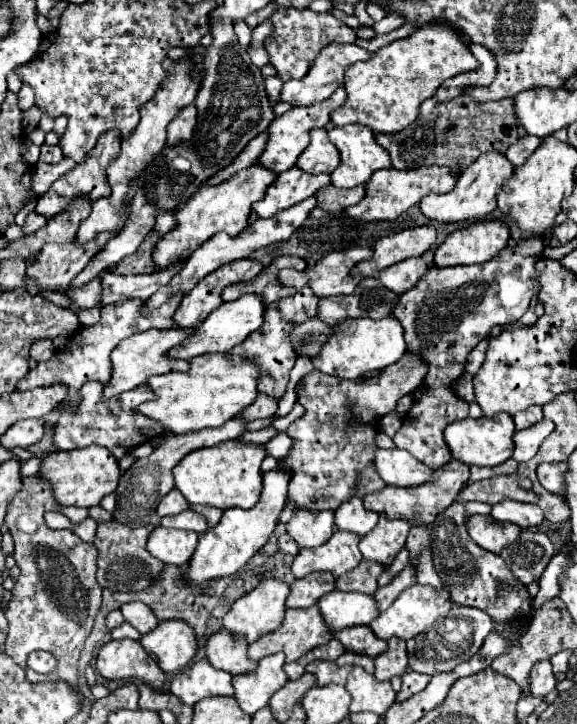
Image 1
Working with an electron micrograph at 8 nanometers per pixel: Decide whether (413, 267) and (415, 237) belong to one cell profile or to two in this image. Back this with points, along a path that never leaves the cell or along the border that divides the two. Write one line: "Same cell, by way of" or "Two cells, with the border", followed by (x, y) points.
Two cells, with the border (379, 279), (382, 270), (389, 268), (391, 265), (397, 264), (398, 262), (402, 262), (402, 260), (407, 260), (411, 257), (422, 257)

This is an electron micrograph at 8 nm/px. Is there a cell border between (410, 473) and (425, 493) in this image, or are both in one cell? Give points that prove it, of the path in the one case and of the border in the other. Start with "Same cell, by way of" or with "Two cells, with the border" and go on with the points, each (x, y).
Two cells, with the border (387, 485), (409, 488), (412, 486), (419, 486), (420, 484), (427, 484), (433, 480), (433, 475), (435, 471)

